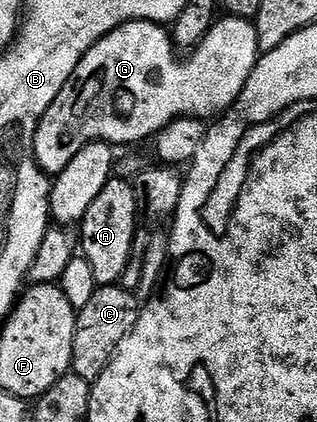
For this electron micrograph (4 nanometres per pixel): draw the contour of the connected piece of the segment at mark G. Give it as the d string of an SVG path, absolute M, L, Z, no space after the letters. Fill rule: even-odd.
M224 16L216 20L204 39L185 57L188 59L184 63L176 62L178 50L173 45L171 33L161 23L127 22L89 48L62 92L58 92L54 104L50 104L40 117L34 136L36 163L45 174L55 176L91 142L107 142L119 147L143 138L155 139L161 130L180 118L215 119L240 99L242 88L246 88L246 80L250 80L250 72L254 72L261 53L255 21L246 18Z

